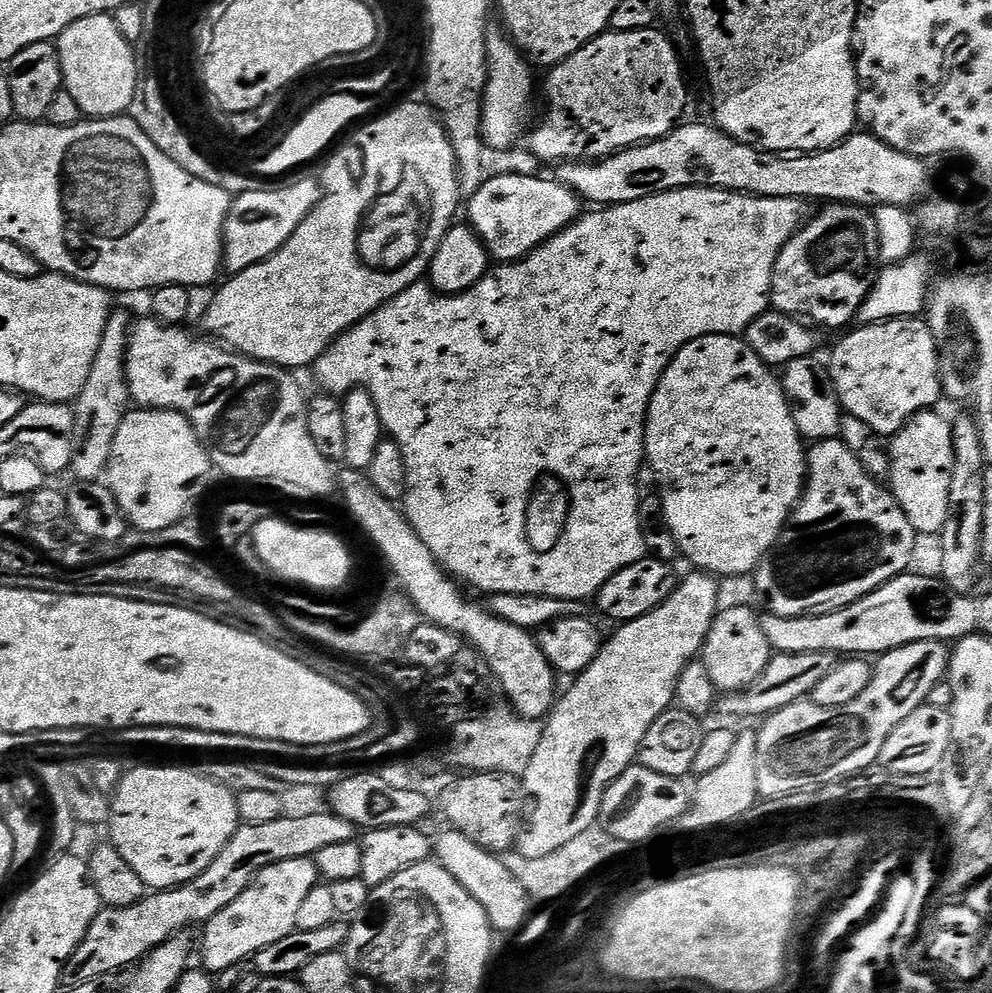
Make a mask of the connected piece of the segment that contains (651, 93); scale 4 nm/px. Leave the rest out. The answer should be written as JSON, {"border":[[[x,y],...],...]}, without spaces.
{"border":[[[653,26],[634,30],[633,32],[614,32],[605,30],[600,35],[594,37],[586,46],[582,46],[570,58],[566,58],[561,64],[555,65],[547,73],[548,81],[543,81],[542,96],[548,99],[548,117],[544,120],[544,125],[540,129],[537,127],[531,133],[532,152],[540,160],[552,160],[551,162],[563,162],[565,160],[603,160],[606,156],[613,156],[615,152],[620,152],[624,148],[632,148],[635,144],[649,144],[652,140],[662,138],[670,134],[681,123],[680,115],[684,112],[684,103],[688,100],[688,92],[684,89],[684,72],[680,69],[680,56],[676,53],[676,48],[659,32],[659,27]]]}

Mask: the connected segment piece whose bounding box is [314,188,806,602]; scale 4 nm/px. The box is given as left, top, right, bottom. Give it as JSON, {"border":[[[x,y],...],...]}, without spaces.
{"border":[[[679,188],[646,198],[638,198],[634,202],[614,204],[603,210],[585,211],[580,219],[576,220],[570,227],[564,228],[554,238],[547,240],[528,256],[515,260],[513,264],[500,264],[498,268],[500,276],[495,276],[495,274],[483,276],[470,290],[460,292],[456,296],[445,296],[424,282],[410,286],[405,292],[398,294],[378,310],[374,310],[374,314],[370,314],[365,320],[358,322],[349,332],[344,332],[339,336],[317,358],[314,365],[316,380],[324,387],[321,389],[328,394],[347,394],[356,388],[364,388],[370,394],[370,398],[374,398],[374,402],[378,406],[378,418],[382,418],[384,431],[402,450],[402,458],[406,462],[406,494],[402,501],[402,511],[414,526],[418,538],[422,538],[422,542],[426,542],[430,554],[434,554],[434,558],[440,563],[441,568],[451,573],[457,581],[463,582],[465,585],[473,584],[478,591],[493,596],[498,594],[534,594],[535,596],[549,596],[563,600],[591,601],[596,593],[602,590],[602,586],[606,586],[606,582],[610,582],[610,578],[614,578],[614,574],[618,574],[618,570],[626,570],[626,566],[634,566],[634,562],[645,559],[646,556],[642,526],[638,522],[642,491],[640,492],[639,486],[636,485],[636,479],[640,476],[640,464],[642,468],[646,460],[644,419],[648,416],[650,398],[654,394],[666,366],[670,366],[670,362],[676,357],[678,350],[682,350],[682,346],[686,346],[703,336],[740,336],[747,333],[748,327],[763,312],[769,311],[774,262],[778,258],[782,246],[786,246],[786,242],[790,242],[790,238],[800,227],[802,217],[805,215],[805,213],[803,214],[804,206],[806,204],[803,199],[794,197],[766,198],[765,196],[750,196],[743,192],[727,192],[721,188]]]}

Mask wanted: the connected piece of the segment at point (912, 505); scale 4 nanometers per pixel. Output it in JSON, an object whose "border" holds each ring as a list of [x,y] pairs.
{"border":[[[936,410],[917,412],[890,440],[890,491],[902,506],[906,518],[910,518],[910,526],[914,526],[921,537],[935,537],[941,533],[949,509],[950,474],[954,470],[952,424],[938,413]]]}

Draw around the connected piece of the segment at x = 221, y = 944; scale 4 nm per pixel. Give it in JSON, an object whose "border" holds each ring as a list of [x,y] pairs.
{"border":[[[290,858],[274,866],[266,866],[266,870],[257,874],[254,882],[250,882],[250,886],[246,886],[246,890],[242,890],[242,894],[238,894],[238,898],[234,898],[230,906],[226,906],[226,910],[218,910],[218,914],[214,914],[214,918],[210,918],[207,924],[203,925],[204,937],[201,938],[200,944],[198,940],[198,956],[200,952],[200,960],[204,963],[201,964],[203,971],[209,974],[229,972],[239,966],[243,960],[250,959],[258,950],[271,946],[281,938],[286,938],[286,934],[296,931],[298,910],[306,894],[314,890],[317,882],[316,861],[312,858]]]}

